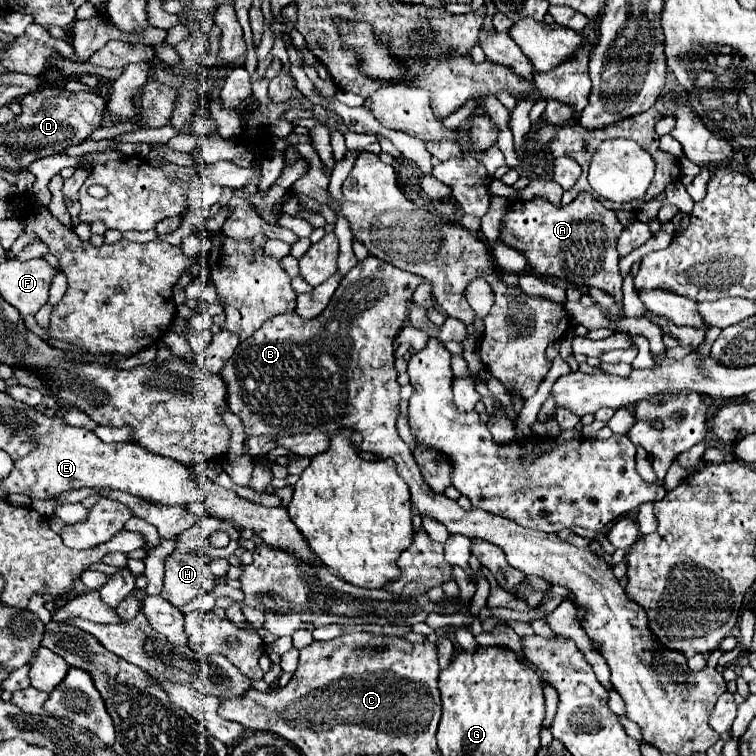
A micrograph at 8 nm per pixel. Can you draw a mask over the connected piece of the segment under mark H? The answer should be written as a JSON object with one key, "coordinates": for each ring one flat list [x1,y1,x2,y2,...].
{"coordinates":[[194,550,190,554,174,552,164,560,164,590,162,598,172,602,176,608,198,598,204,592,212,592,216,578,210,572,210,556]]}

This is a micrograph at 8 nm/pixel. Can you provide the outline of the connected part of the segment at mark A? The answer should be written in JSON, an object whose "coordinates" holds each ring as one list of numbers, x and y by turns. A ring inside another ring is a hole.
{"coordinates":[[580,192,576,200,568,206,556,208,546,198,534,198,530,202,518,200,510,204,504,224,502,224,502,236,500,240,508,244,510,248,518,250,526,256,528,266,542,278,558,278,562,282,568,282,572,286,594,286,604,290,606,294,612,294,616,304,622,308,622,274,618,270,618,252,616,252,616,240,622,232,622,224,616,220,616,214,608,208,604,208,598,200,594,200,588,192]]}

